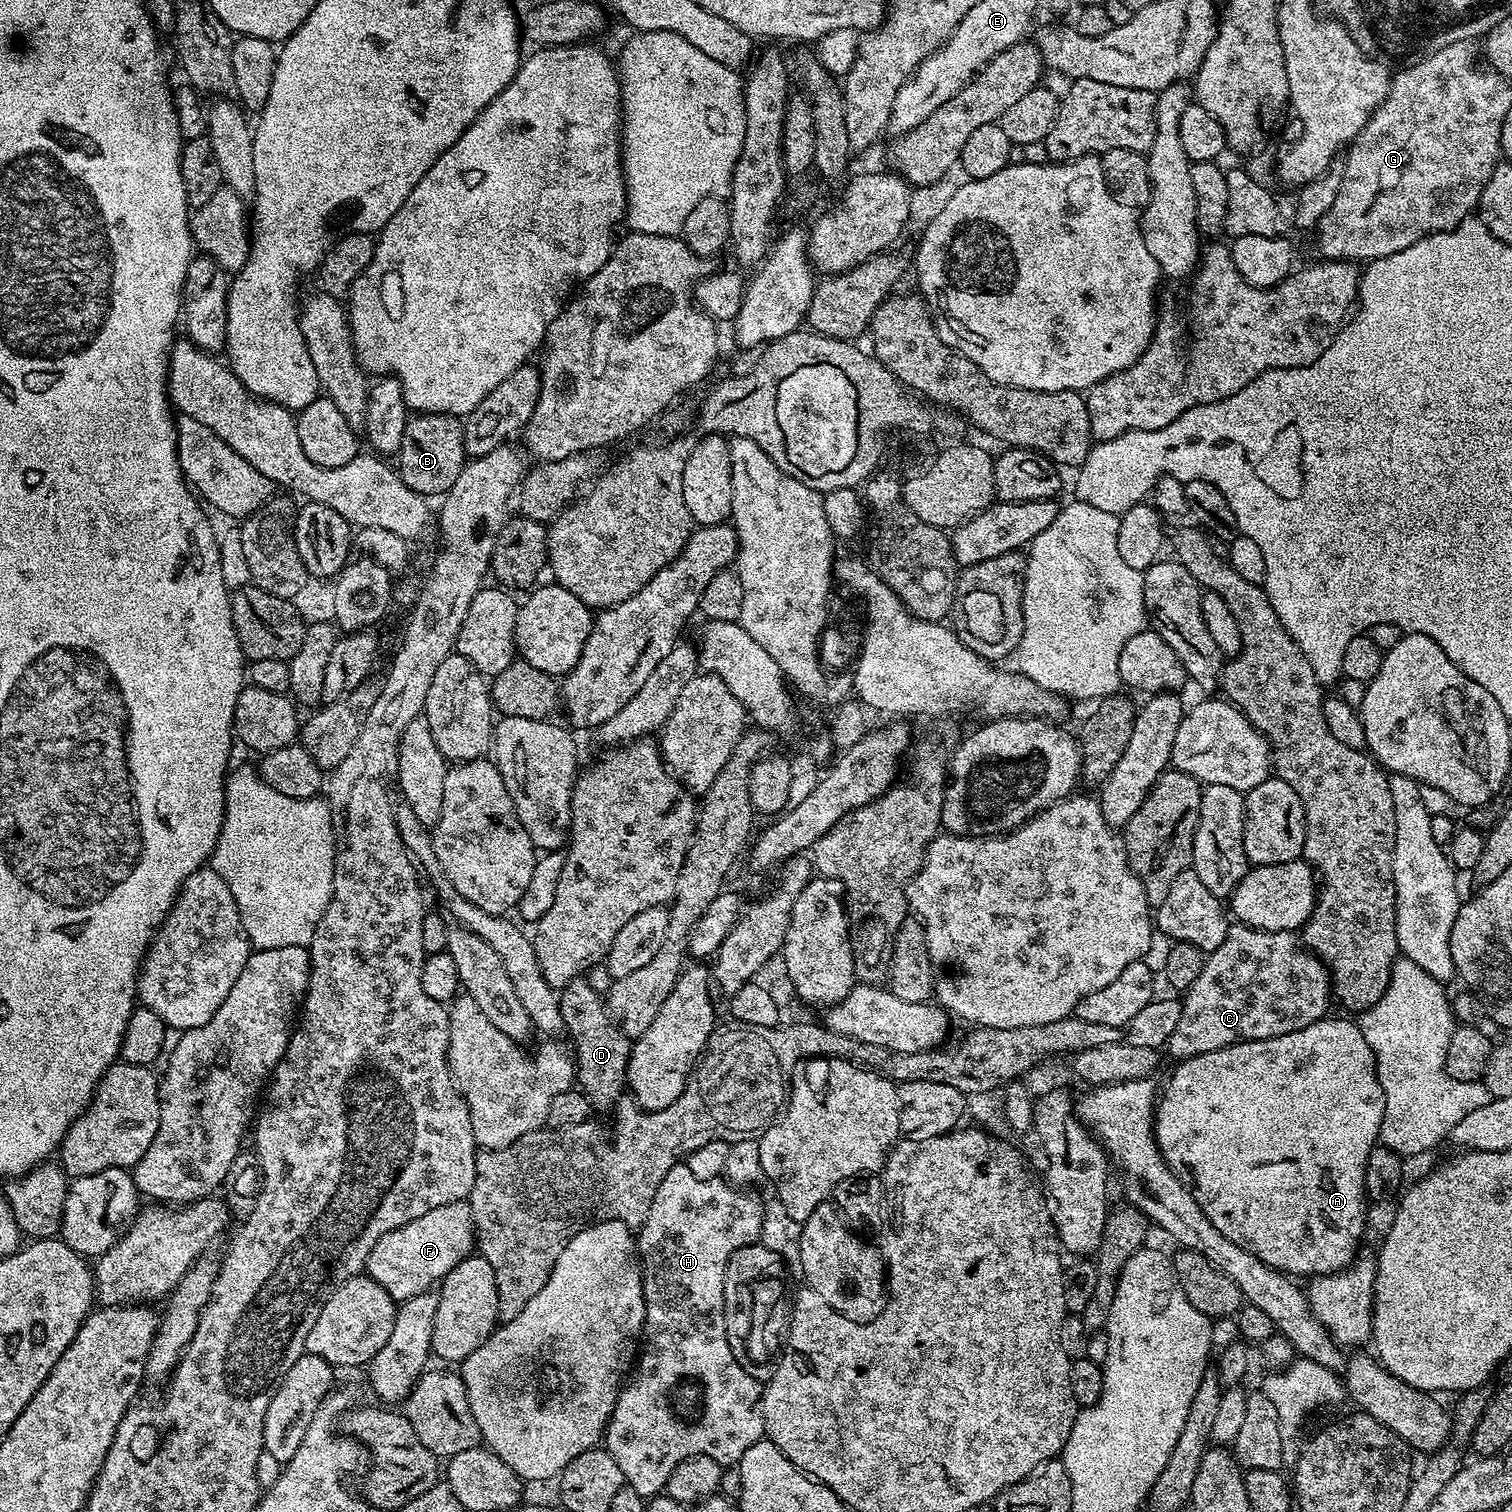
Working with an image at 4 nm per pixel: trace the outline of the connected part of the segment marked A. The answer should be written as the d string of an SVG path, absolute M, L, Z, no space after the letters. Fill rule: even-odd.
M1325 1018L1314 1022L1310 1026L1306 1026L1302 1030L1294 1030L1290 1034L1282 1034L1278 1038L1266 1038L1265 1040L1247 1040L1241 1044L1231 1044L1225 1048L1219 1048L1213 1052L1206 1054L1198 1054L1197 1056L1187 1057L1175 1065L1176 1069L1172 1072L1172 1077L1168 1080L1168 1085L1164 1088L1164 1096L1159 1097L1156 1106L1156 1115L1154 1117L1154 1131L1156 1133L1156 1145L1160 1147L1160 1153L1164 1155L1164 1160L1170 1166L1170 1170L1181 1180L1183 1184L1187 1184L1192 1192L1193 1198L1198 1202L1198 1206L1202 1210L1202 1214L1206 1214L1206 1218L1210 1218L1210 1222L1214 1222L1215 1228L1221 1232L1226 1238L1230 1238L1230 1242L1234 1242L1234 1246L1242 1246L1242 1250L1250 1250L1250 1254L1254 1254L1254 1258L1258 1258L1262 1262L1266 1262L1266 1266L1276 1268L1285 1276L1293 1278L1301 1278L1300 1276L1308 1276L1307 1278L1315 1278L1318 1276L1329 1276L1331 1272L1342 1272L1358 1255L1356 1247L1360 1244L1360 1235L1364 1232L1364 1204L1366 1205L1366 1195L1364 1183L1366 1182L1366 1166L1367 1158L1373 1147L1378 1144L1380 1138L1380 1127L1382 1126L1382 1118L1386 1114L1386 1101L1384 1091L1380 1085L1380 1073L1378 1071L1378 1061L1376 1055L1372 1053L1372 1046L1369 1037L1366 1035L1365 1029L1359 1023L1356 1024L1352 1020L1332 1020L1333 1018Z

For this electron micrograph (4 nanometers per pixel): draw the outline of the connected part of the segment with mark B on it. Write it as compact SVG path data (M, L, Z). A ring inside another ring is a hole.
M437 412L409 415L402 430L402 446L398 459L400 477L410 490L425 498L446 494L450 486L458 482L458 474L466 463L463 423L457 417Z

